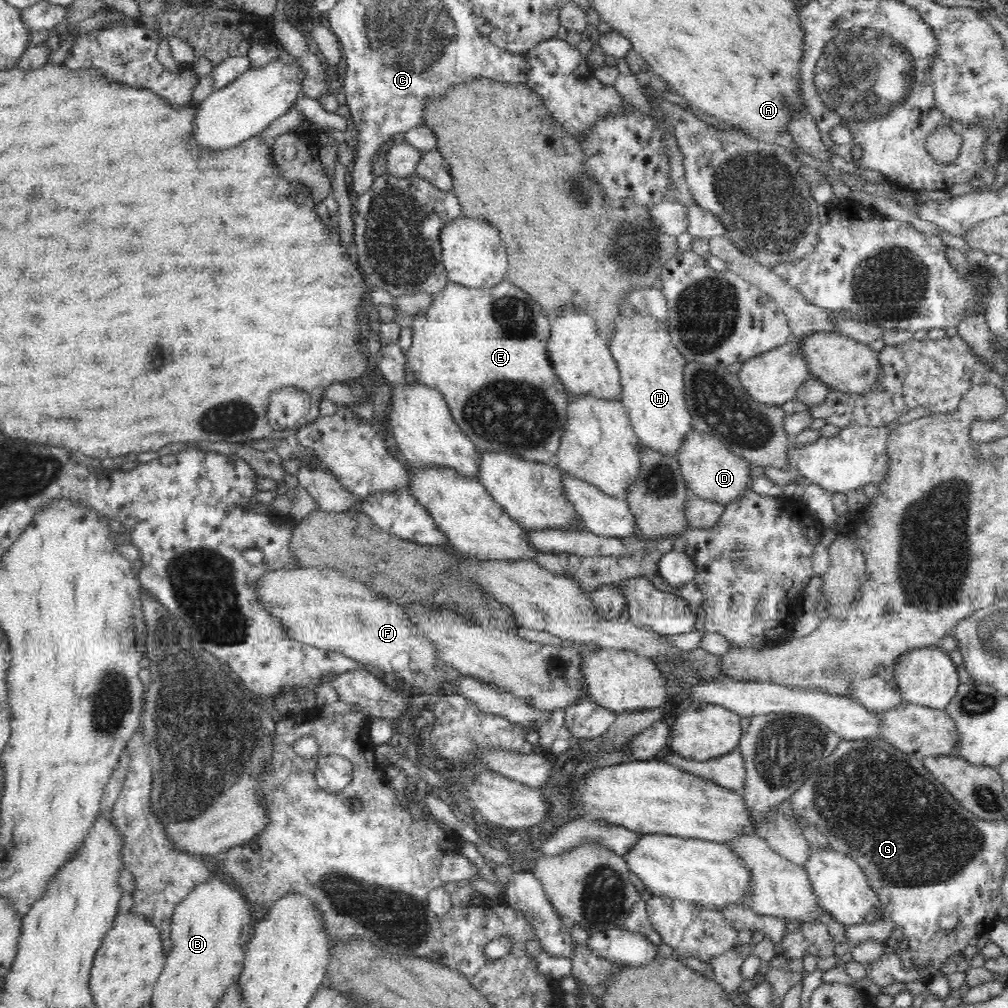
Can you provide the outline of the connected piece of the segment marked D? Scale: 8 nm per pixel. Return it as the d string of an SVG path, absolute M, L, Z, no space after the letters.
M693 429L678 451L676 459L678 459L688 489L696 496L727 505L734 500L742 499L746 490L751 490L753 479L751 464L743 456L732 452L723 446L720 440L713 438L708 433L701 433Z

